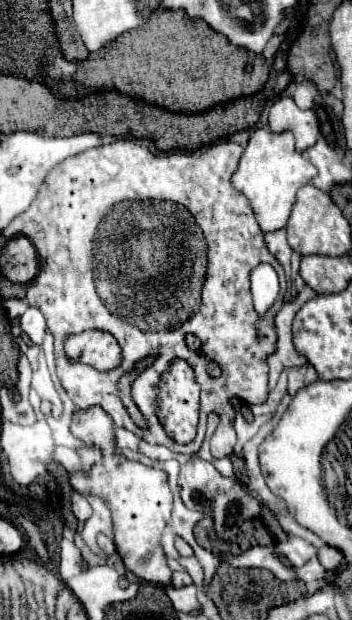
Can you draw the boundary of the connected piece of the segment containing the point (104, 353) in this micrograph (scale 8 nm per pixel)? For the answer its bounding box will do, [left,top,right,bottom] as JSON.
[66,331,120,371]

